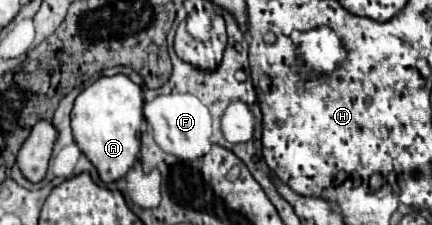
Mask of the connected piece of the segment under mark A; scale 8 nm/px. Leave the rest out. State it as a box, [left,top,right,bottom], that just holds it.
[73,74,141,184]

